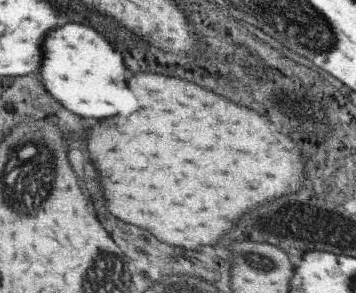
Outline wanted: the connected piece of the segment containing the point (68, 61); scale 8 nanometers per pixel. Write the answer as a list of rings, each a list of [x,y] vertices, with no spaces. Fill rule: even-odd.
[[[65,24],[55,28],[43,40],[41,84],[67,110],[87,118],[109,118],[115,114],[131,114],[137,110],[137,98],[127,88],[127,68],[121,54],[93,28],[81,24]]]

